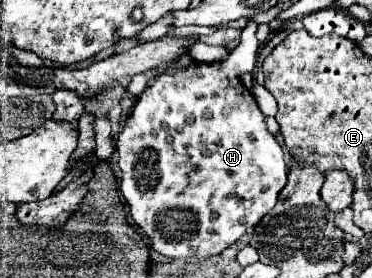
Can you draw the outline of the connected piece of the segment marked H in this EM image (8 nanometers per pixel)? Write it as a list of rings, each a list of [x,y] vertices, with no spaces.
[[[248,22],[246,28],[242,30],[242,40],[240,44],[230,52],[226,62],[220,62],[216,66],[188,66],[184,70],[180,70],[178,74],[162,74],[156,78],[156,82],[152,86],[148,86],[136,100],[136,106],[132,110],[132,114],[128,116],[128,120],[124,122],[122,132],[118,134],[116,140],[116,148],[120,154],[120,170],[122,170],[122,182],[120,182],[120,192],[126,200],[126,204],[130,206],[130,214],[134,218],[134,222],[142,228],[142,232],[146,234],[146,238],[150,240],[150,246],[160,252],[166,258],[184,258],[184,260],[206,260],[210,256],[220,254],[222,250],[226,250],[228,246],[232,246],[234,242],[238,242],[250,228],[254,228],[262,216],[266,216],[278,198],[278,192],[284,188],[286,184],[286,160],[284,160],[284,152],[280,142],[268,132],[266,124],[264,124],[264,116],[254,100],[254,96],[250,94],[248,88],[244,88],[242,84],[242,74],[252,72],[256,66],[256,56],[258,56],[258,40],[256,40],[256,30],[258,24],[256,22]]]

